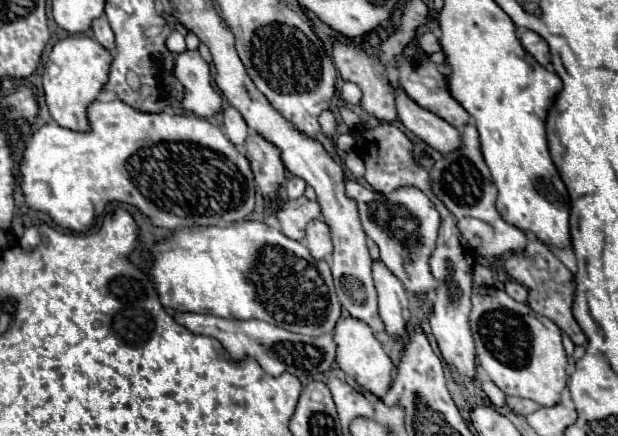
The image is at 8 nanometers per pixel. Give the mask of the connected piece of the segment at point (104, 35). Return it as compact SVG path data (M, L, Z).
M101 16L101 18L97 18L97 20L93 22L93 34L95 34L95 40L97 40L105 50L109 50L109 52L115 50L113 30L111 30L111 26L109 26L109 22L107 22L105 16Z

